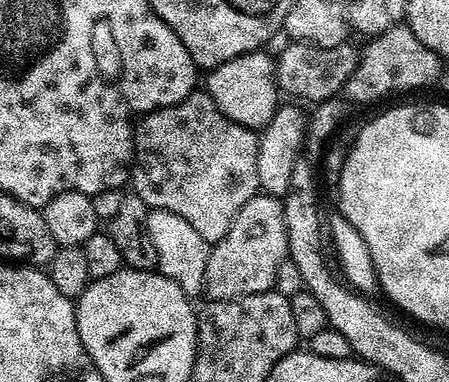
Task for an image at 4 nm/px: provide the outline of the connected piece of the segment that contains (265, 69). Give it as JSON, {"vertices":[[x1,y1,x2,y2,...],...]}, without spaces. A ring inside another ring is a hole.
{"vertices":[[268,50,238,54,238,58,230,58,230,62,222,62,222,66,207,73,208,96,214,98,214,106,218,106,226,118,238,122,238,126,263,130,282,103,282,91,276,80,276,63]]}

